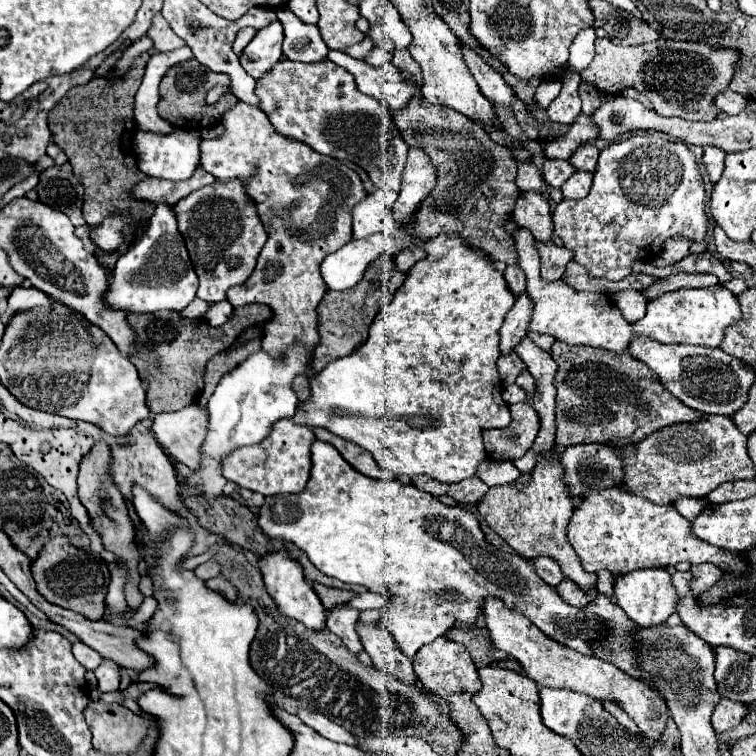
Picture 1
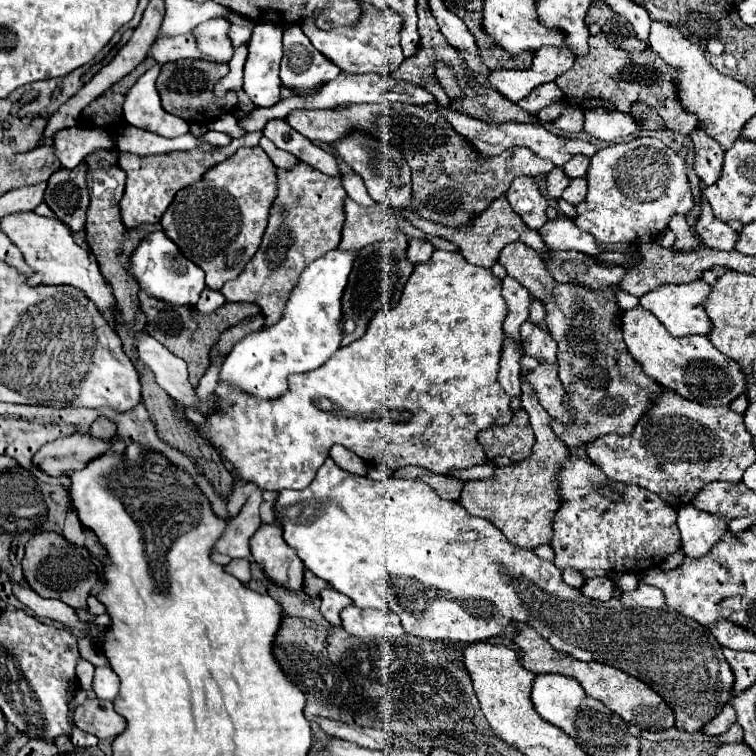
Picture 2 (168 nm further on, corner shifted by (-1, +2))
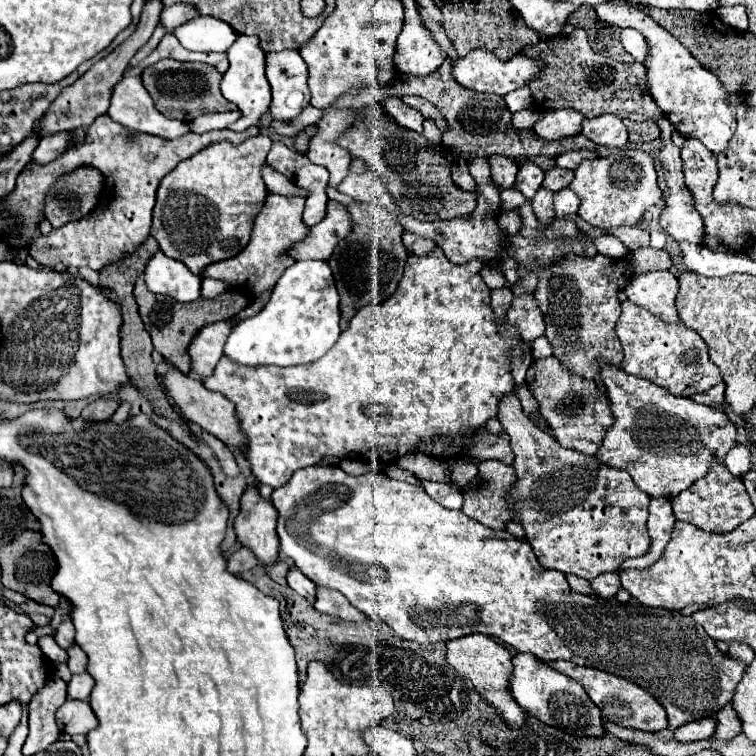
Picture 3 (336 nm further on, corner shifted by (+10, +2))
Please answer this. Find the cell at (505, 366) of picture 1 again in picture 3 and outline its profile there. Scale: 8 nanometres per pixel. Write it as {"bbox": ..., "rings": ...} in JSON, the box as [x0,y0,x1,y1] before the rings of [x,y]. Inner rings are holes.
{"bbox":[532,336,552,360],"rings":[[[540,336],[540,338],[536,338],[534,342],[532,342],[532,358],[536,360],[536,358],[544,358],[544,356],[550,356],[552,354],[552,348],[550,348],[550,344],[548,344],[548,340],[544,338],[544,336]]]}

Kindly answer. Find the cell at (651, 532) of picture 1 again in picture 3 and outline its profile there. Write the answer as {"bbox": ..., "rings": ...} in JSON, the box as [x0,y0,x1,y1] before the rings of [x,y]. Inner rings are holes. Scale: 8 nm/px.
{"bbox":[498,392,652,580],"rings":[[[516,392],[502,396],[498,408],[504,408],[500,414],[500,422],[504,424],[504,432],[510,436],[510,446],[516,456],[514,470],[518,476],[518,484],[514,496],[518,498],[518,522],[522,524],[528,544],[532,546],[538,562],[544,568],[592,580],[598,574],[616,572],[626,558],[644,556],[650,550],[652,540],[646,528],[650,498],[634,484],[628,472],[610,468],[594,456],[562,448],[548,432],[542,432],[538,426],[532,424],[532,420],[524,414]]]}

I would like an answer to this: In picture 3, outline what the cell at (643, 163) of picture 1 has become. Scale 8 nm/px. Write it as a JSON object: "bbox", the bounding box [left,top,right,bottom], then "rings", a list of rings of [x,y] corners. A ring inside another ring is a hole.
{"bbox":[570,148,664,228],"rings":[[[618,148],[610,156],[598,156],[596,160],[584,160],[576,172],[570,188],[580,198],[578,216],[596,228],[636,226],[642,214],[664,200],[654,170],[654,160],[648,152],[636,148]]]}

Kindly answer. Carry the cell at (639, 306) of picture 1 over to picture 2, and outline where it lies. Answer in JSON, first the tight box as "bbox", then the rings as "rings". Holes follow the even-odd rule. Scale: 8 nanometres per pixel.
{"bbox":[621,306,745,406],"rings":[[[643,306],[625,312],[621,322],[623,338],[629,352],[641,364],[643,372],[655,382],[659,382],[663,388],[669,388],[683,398],[705,406],[729,406],[735,396],[745,392],[743,372],[739,372],[737,364],[725,358],[705,336],[689,334],[675,338]]]}

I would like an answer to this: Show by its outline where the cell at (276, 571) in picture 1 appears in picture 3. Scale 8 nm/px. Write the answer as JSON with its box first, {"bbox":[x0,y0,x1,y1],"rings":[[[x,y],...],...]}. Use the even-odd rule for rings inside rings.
{"bbox":[234,488,278,566],"rings":[[[256,488],[244,492],[240,514],[234,520],[234,532],[238,542],[254,552],[264,566],[272,566],[278,560],[276,516],[276,508],[264,500]]]}

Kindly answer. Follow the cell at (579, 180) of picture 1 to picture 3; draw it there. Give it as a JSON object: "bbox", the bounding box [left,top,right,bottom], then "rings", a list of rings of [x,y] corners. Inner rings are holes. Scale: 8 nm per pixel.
{"bbox":[554,188,578,218],"rings":[[[570,188],[554,194],[554,212],[558,218],[572,218],[578,212],[578,196]]]}

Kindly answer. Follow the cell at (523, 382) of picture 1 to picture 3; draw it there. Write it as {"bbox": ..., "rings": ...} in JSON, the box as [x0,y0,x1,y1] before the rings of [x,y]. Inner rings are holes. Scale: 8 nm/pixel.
{"bbox":[526,356,614,456],"rings":[[[548,356],[532,362],[526,374],[526,386],[540,404],[540,414],[548,422],[556,442],[560,442],[564,448],[572,448],[590,456],[596,454],[608,426],[614,422],[610,400],[600,396],[600,390],[596,396],[596,382],[574,376],[554,356]]]}

